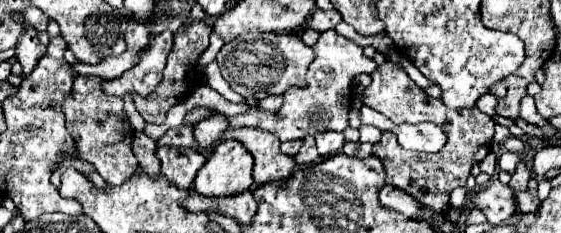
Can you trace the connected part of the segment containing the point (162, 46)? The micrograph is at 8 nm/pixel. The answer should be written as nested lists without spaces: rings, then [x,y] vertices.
[[[164,31],[158,35],[150,35],[148,45],[140,51],[140,61],[124,71],[120,77],[106,81],[102,89],[108,89],[110,95],[142,95],[148,97],[158,83],[162,81],[162,71],[166,67],[166,59],[172,51],[174,33]]]

